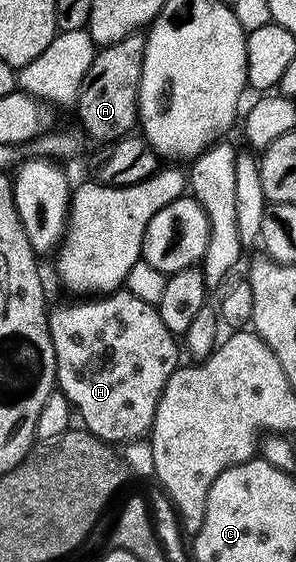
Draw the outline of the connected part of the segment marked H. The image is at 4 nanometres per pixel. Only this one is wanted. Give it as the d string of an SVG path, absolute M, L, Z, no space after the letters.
M127 289L79 301L49 308L48 330L54 343L57 388L82 417L85 430L101 441L128 443L143 438L151 430L161 392L179 366L177 340L162 323L159 310Z

